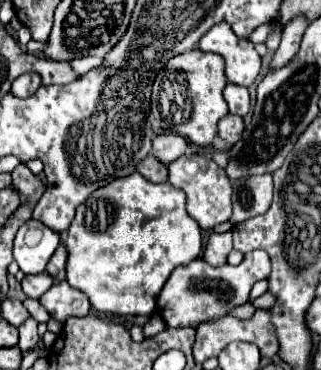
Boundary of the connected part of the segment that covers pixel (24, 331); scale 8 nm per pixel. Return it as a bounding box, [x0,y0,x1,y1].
[18,318,40,352]

